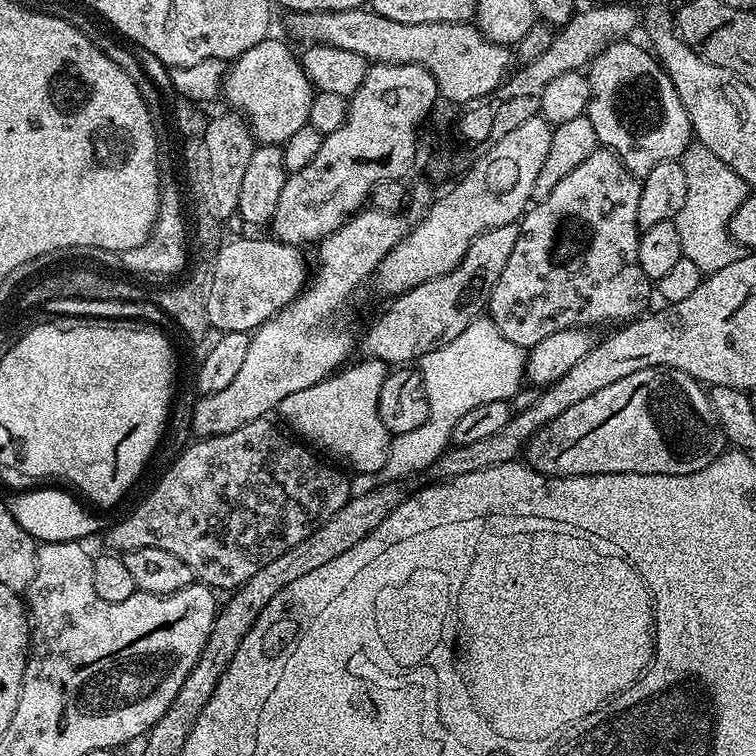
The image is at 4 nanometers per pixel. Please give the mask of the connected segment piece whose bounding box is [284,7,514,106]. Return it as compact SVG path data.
M367 7L337 12L288 12L285 17L285 30L294 39L305 40L305 45L329 44L338 50L354 50L354 54L378 64L420 64L434 74L440 96L455 106L491 94L508 79L514 64L509 45L486 38L472 22L390 22L390 18L382 18Z

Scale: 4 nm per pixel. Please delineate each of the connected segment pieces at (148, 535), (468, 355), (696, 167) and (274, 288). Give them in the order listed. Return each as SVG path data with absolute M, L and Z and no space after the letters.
M265 418L246 422L246 426L234 430L230 434L193 439L193 444L161 474L160 481L152 488L152 493L129 516L122 517L112 529L111 527L107 529L108 544L112 547L109 549L116 554L123 554L130 550L142 550L146 546L154 546L158 550L170 550L170 554L182 558L182 562L186 562L186 566L190 566L193 577L199 583L206 584L213 590L221 590L220 588L235 590L250 578L254 578L254 574L258 574L258 570L262 570L262 566L266 566L266 562L274 562L274 558L278 558L278 554L286 554L286 550L290 550L290 546L298 546L298 542L302 542L302 538L309 536L319 524L326 522L326 518L330 518L330 514L338 514L338 510L342 510L342 506L346 506L346 502L352 496L352 486L349 477L346 478L339 472L339 470L341 471L339 467L333 466L331 463L328 463L329 465L323 464L319 460L321 457L315 451L309 450L303 443L293 439L291 435L288 435L289 437L283 436L270 421L271 419Z
M491 318L472 320L470 326L466 326L466 330L458 334L458 338L454 338L449 344L439 344L434 350L421 356L418 361L418 371L424 379L424 389L428 399L428 417L426 422L422 422L422 426L418 426L418 430L410 430L410 434L391 437L386 466L382 466L382 470L378 473L379 479L384 482L404 482L407 481L407 476L412 476L415 472L423 473L444 453L444 449L452 444L452 431L458 418L462 418L462 414L474 410L474 406L482 402L511 401L522 387L522 369L525 359L525 349L510 342L510 338L506 338L502 330L494 326Z
M698 142L689 143L684 149L682 163L686 170L686 202L682 202L682 210L678 210L674 219L678 238L682 238L683 256L690 258L702 274L717 272L722 266L730 266L738 255L738 245L728 233L728 223L750 189L722 158L714 158Z
M232 240L229 244L221 243L212 260L212 277L206 282L204 293L206 318L217 333L246 332L253 333L275 312L285 308L298 293L304 289L310 276L310 268L304 265L304 256L299 247L285 244L282 240Z

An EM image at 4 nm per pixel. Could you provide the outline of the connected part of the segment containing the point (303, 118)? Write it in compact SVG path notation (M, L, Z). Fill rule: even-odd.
M269 38L258 42L258 46L250 46L246 54L237 56L227 65L223 78L222 99L229 104L229 109L243 116L253 137L260 144L278 144L283 146L290 134L298 134L298 130L308 127L310 102L314 95L312 81L304 73L303 63L280 40Z

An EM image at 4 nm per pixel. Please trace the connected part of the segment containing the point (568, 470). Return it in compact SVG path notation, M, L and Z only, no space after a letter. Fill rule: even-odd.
M647 368L646 370L638 370L638 374L629 374L628 377L621 378L620 381L614 382L610 386L605 386L603 390L598 390L598 394L590 394L590 398L582 398L582 402L570 406L568 410L558 414L549 424L538 429L528 440L526 462L531 468L547 476L593 476L594 474L626 474L627 472L634 474L694 474L698 470L710 466L710 462L717 460L725 448L726 437L716 417L712 397L706 391L705 385L682 370Z

